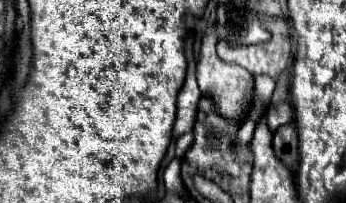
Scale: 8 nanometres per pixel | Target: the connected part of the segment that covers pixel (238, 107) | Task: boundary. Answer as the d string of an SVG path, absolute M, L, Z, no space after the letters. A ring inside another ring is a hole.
M215 25L209 27L209 33L203 37L201 43L201 51L199 51L199 63L197 63L197 83L201 87L203 95L209 95L215 103L215 107L219 109L219 113L225 119L241 119L251 105L251 97L253 97L253 77L243 71L239 65L231 65L225 63L223 59L217 57L215 53L215 45L217 45L217 35L215 35Z

